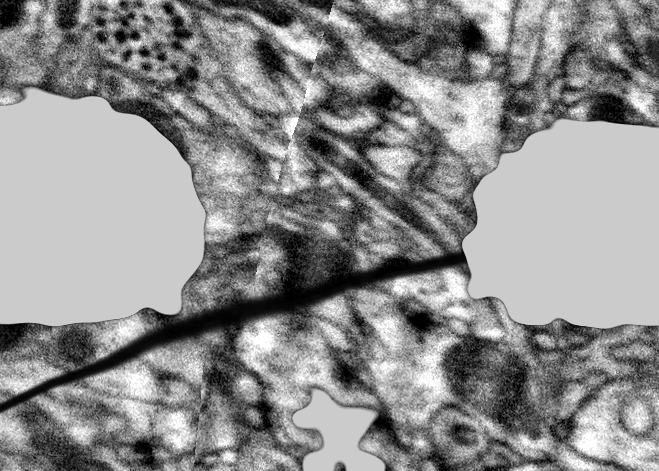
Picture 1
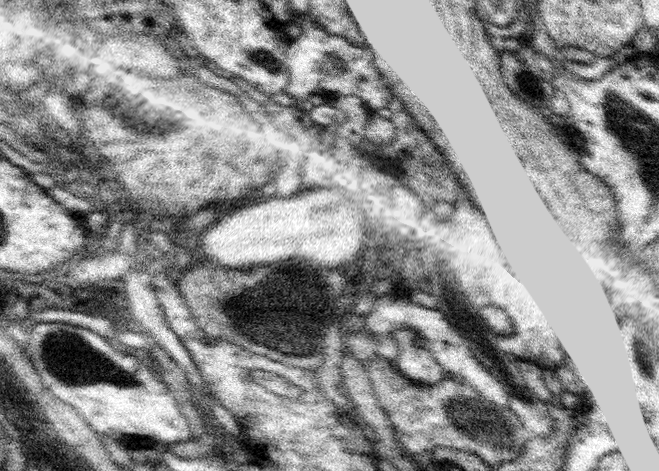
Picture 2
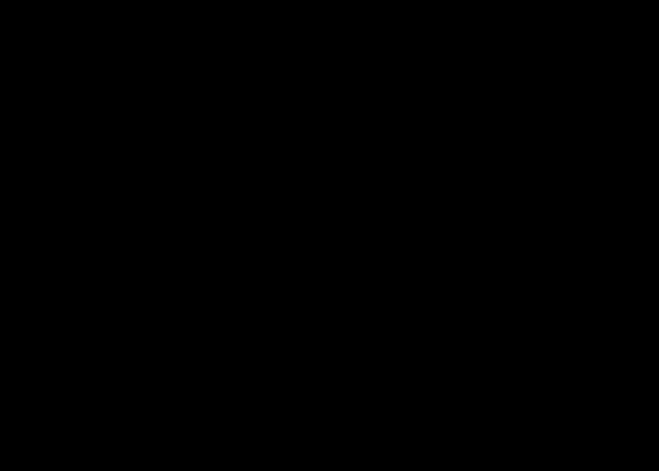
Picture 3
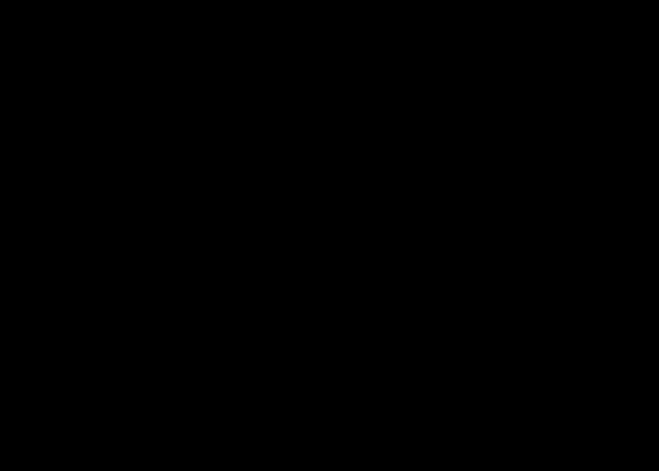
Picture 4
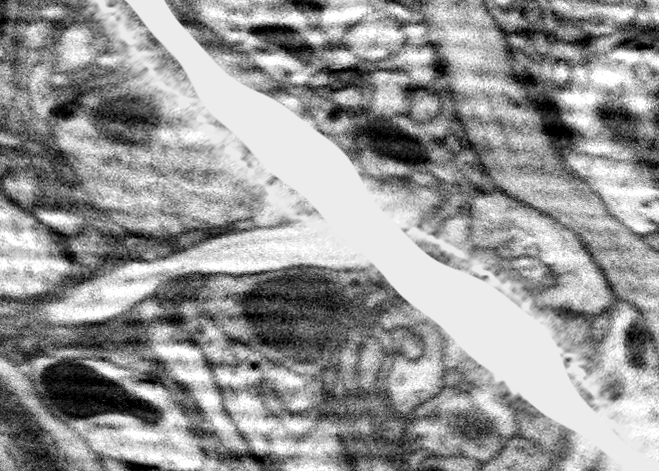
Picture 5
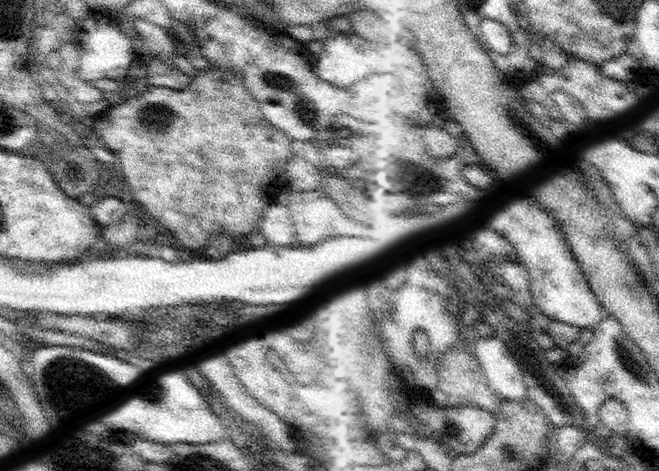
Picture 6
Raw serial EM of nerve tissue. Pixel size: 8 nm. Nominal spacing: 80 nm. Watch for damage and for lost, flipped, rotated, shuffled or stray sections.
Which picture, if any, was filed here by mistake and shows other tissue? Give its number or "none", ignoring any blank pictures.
none

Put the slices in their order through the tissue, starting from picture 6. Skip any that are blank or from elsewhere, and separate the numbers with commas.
6, 5, 2, 1

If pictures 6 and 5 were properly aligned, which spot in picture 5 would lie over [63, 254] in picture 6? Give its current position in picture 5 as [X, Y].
[42, 279]

